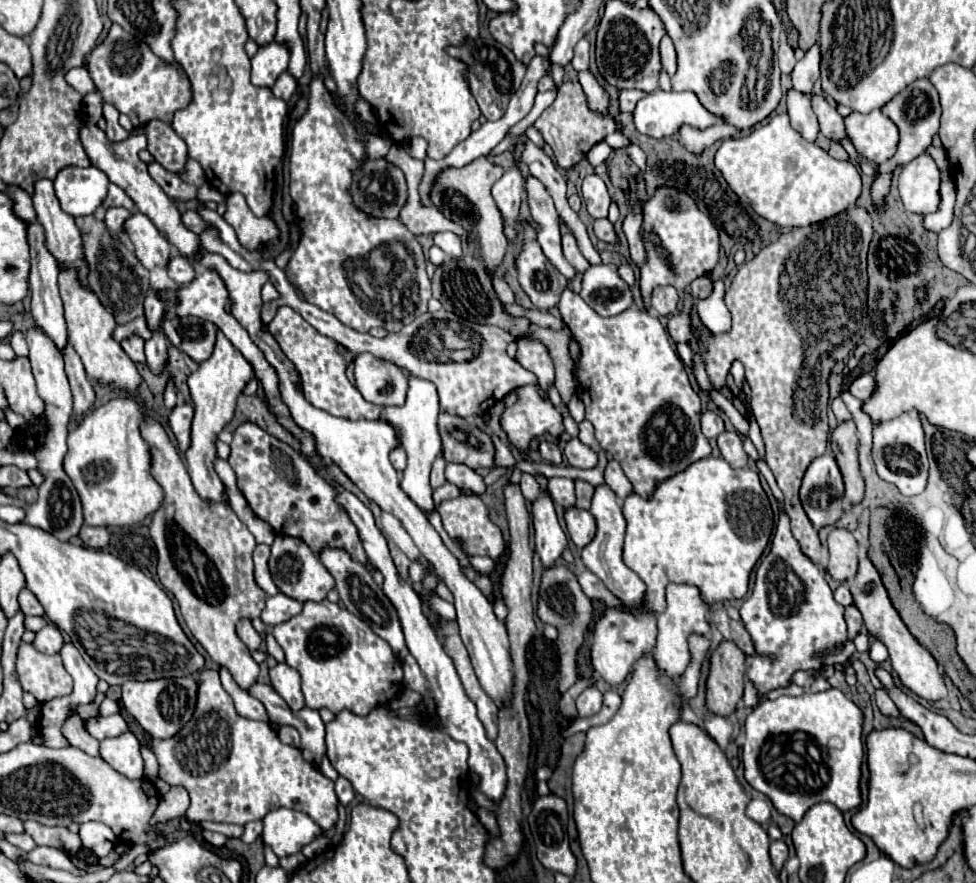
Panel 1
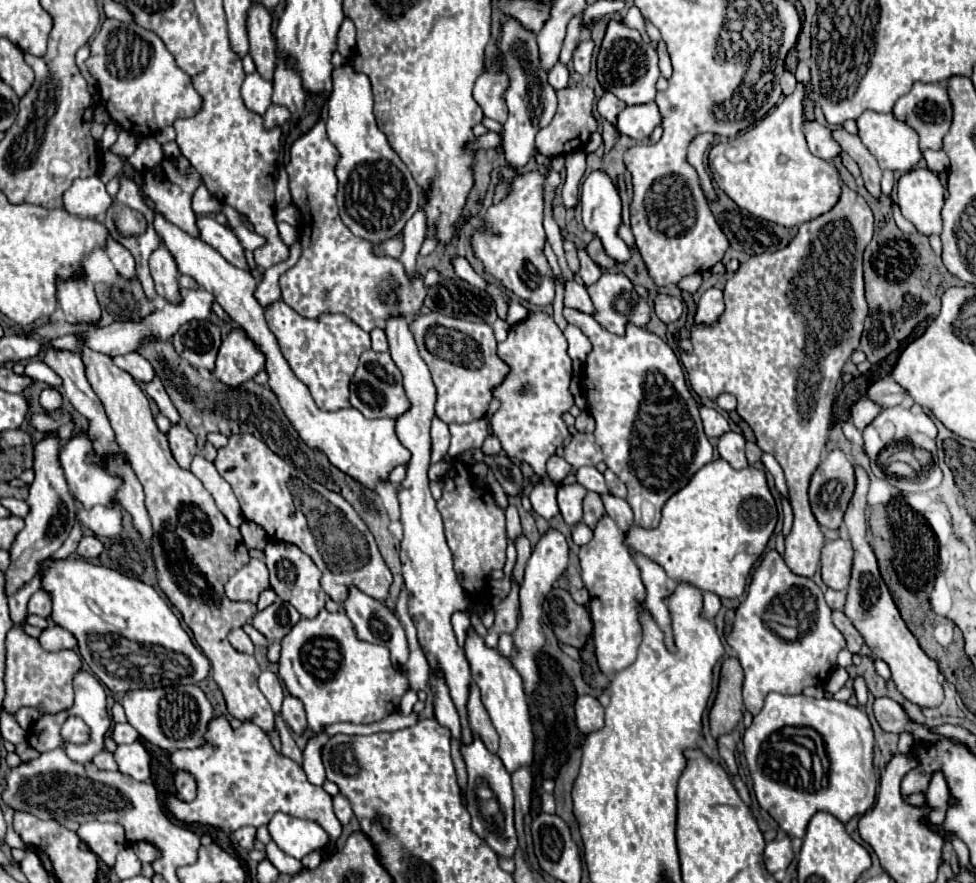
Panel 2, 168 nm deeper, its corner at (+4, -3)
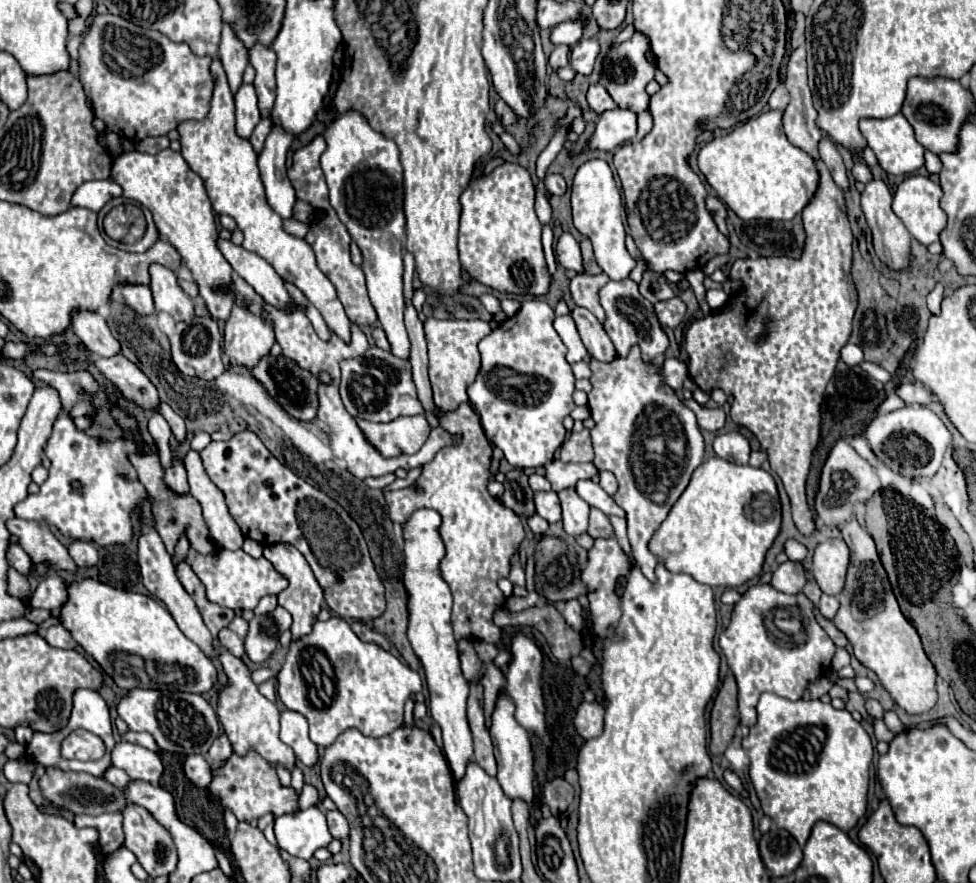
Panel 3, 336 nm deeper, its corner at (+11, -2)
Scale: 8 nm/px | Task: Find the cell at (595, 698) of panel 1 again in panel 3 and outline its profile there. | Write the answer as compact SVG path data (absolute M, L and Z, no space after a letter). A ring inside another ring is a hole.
M582 702L576 710L574 726L584 740L600 736L604 730L604 708L598 702Z

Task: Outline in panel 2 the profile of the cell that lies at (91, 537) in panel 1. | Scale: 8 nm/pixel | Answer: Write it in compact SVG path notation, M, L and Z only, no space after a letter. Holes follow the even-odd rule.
M85 535L81 541L79 541L79 547L77 547L77 553L83 557L83 559L95 559L99 557L99 553L103 551L103 543L95 537L95 535Z

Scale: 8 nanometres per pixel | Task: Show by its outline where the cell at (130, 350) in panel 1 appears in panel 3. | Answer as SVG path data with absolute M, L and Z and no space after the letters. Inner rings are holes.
M118 354L112 358L96 358L94 364L126 400L134 402L136 406L140 406L144 410L158 408L160 398L158 398L154 384L126 356Z

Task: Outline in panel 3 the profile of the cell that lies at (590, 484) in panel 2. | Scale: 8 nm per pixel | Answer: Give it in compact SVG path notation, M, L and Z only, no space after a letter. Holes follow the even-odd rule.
M580 480L580 482L576 484L576 492L578 492L578 496L580 496L582 500L586 500L590 506L602 510L606 516L622 516L622 518L626 516L624 510L612 500L612 496L608 496L608 494L600 488L600 484L596 484L596 482L592 482L592 480Z

